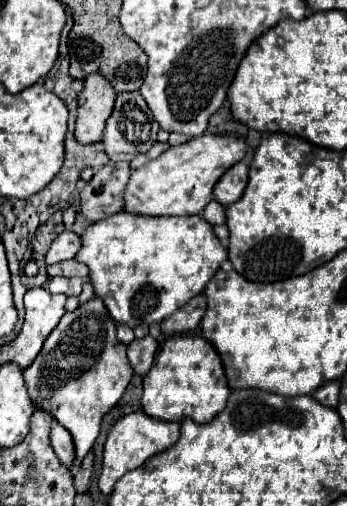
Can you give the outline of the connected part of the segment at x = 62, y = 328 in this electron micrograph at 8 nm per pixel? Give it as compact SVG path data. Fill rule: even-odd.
M98 297L64 313L38 353L38 359L26 369L26 387L34 405L50 411L74 437L74 475L100 433L102 417L120 401L132 375L134 371L126 357L126 345L116 339L114 319L110 319L106 305Z

